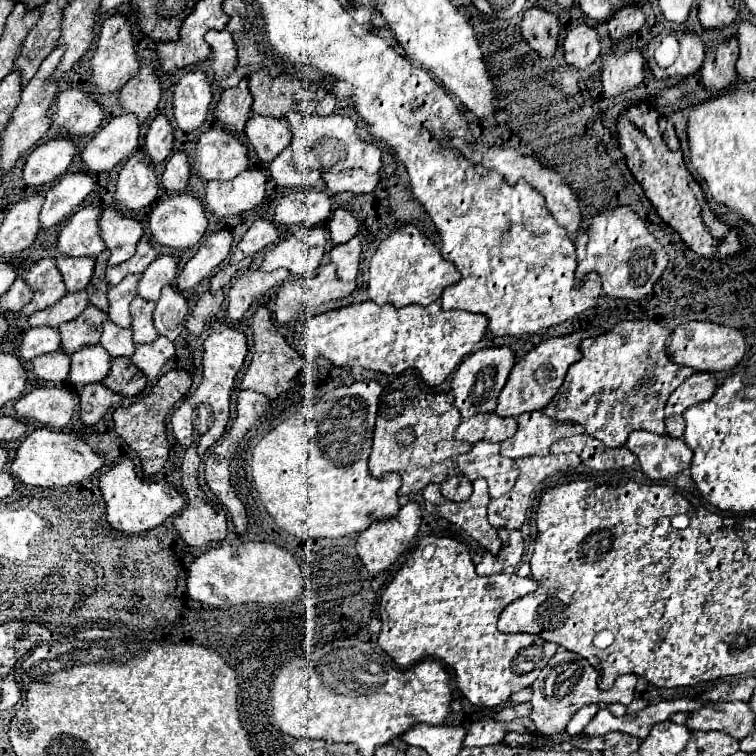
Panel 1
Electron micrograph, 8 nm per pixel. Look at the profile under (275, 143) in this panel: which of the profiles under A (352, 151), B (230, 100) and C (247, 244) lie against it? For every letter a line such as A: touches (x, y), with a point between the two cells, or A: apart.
A: touches (290, 130)
B: touches (245, 124)
C: apart

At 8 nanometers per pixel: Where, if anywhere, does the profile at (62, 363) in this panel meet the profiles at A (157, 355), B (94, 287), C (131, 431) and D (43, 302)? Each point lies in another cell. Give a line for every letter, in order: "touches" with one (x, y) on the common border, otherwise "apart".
A: apart
B: apart
C: apart
D: apart

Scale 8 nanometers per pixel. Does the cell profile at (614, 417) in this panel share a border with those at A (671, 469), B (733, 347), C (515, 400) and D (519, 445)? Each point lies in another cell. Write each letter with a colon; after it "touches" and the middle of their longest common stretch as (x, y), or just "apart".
A: touches (644, 430)
B: touches (673, 361)
C: touches (567, 370)
D: touches (564, 422)

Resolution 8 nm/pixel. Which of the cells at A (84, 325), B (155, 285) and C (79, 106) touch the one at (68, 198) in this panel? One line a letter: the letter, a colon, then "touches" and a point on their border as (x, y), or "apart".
A: apart
B: apart
C: apart

